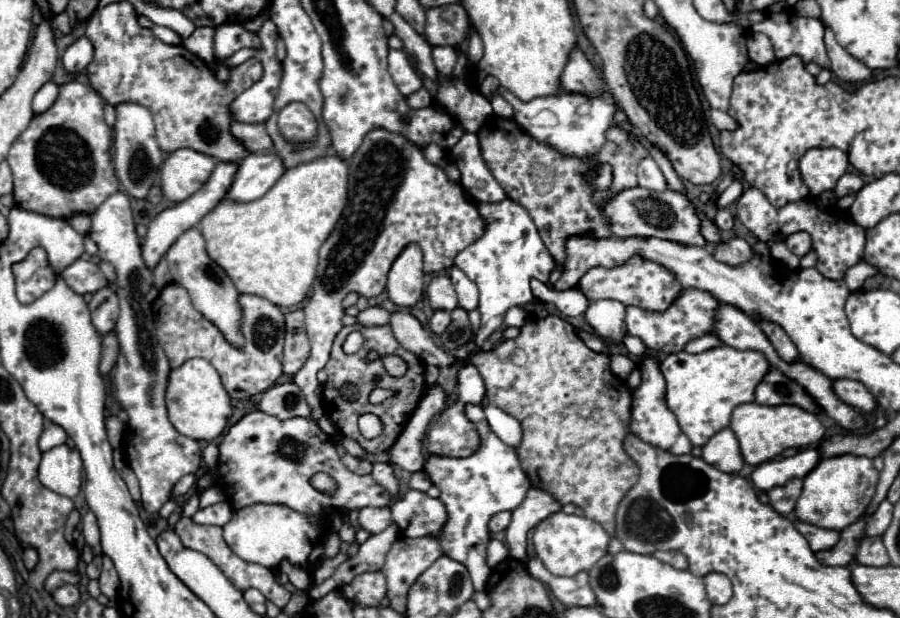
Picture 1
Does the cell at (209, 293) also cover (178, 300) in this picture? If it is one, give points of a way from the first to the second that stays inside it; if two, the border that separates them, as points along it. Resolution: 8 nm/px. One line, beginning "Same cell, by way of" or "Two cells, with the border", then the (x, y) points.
Two cells, with the border (172, 282), (179, 283), (179, 285), (187, 289), (187, 293), (193, 302), (193, 307), (211, 323), (214, 323), (221, 330), (225, 339), (231, 344)

